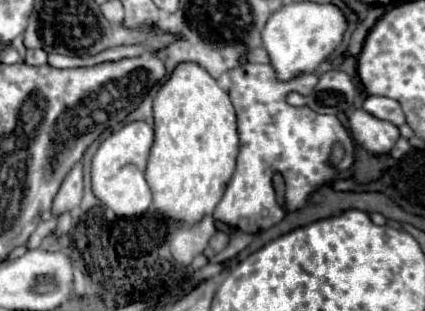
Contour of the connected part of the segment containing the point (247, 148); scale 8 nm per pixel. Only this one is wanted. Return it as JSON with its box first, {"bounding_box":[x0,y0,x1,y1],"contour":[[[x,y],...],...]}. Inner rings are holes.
{"bounding_box":[214,64,354,234],"contour":[[[242,64],[238,68],[234,68],[230,72],[234,88],[230,90],[230,100],[236,108],[236,118],[238,118],[238,136],[240,136],[240,152],[238,152],[238,160],[236,160],[236,170],[228,182],[226,194],[220,200],[220,204],[214,210],[214,218],[240,230],[246,234],[256,234],[262,232],[274,224],[278,224],[284,218],[284,210],[278,206],[276,202],[276,194],[272,188],[272,174],[274,172],[282,172],[284,180],[286,180],[286,190],[288,190],[288,212],[296,212],[300,208],[304,208],[308,204],[308,198],[312,192],[316,192],[318,188],[322,188],[324,184],[332,182],[340,170],[346,170],[352,166],[354,162],[354,144],[352,144],[352,136],[350,132],[342,126],[342,122],[336,116],[322,116],[316,114],[314,110],[310,110],[308,106],[296,108],[290,106],[286,102],[290,92],[298,92],[302,96],[308,96],[314,86],[318,84],[318,76],[316,74],[300,74],[292,80],[278,80],[274,68],[270,64]],[[334,142],[342,142],[346,156],[338,166],[330,166],[330,148]]]}

